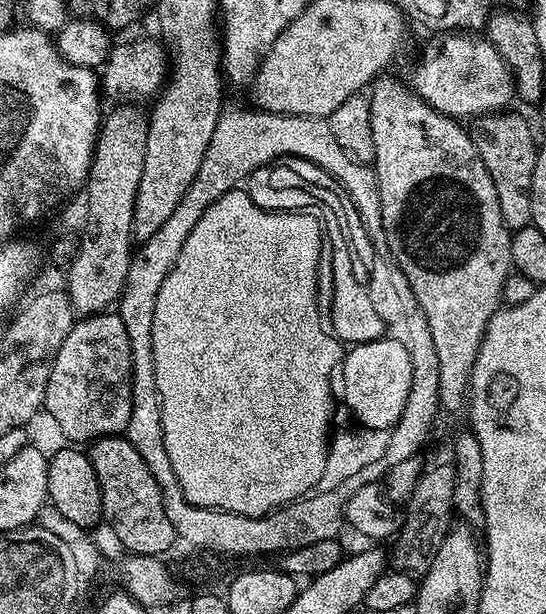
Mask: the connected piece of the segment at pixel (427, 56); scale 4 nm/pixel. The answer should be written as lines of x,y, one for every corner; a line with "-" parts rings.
459,32
433,35
412,72
412,91
444,116
475,118
503,112
516,96
516,85
512,82
512,72
506,62
487,38
480,37
479,40
478,37

